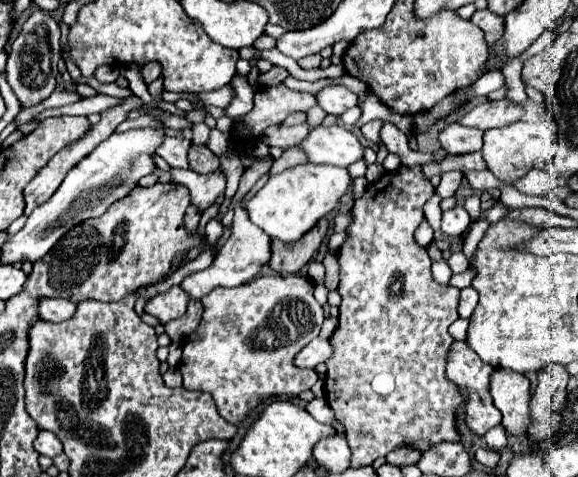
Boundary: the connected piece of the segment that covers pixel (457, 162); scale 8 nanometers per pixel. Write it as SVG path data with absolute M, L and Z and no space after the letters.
M465 153L465 155L447 155L439 165L427 163L423 165L425 177L429 179L435 173L445 173L445 171L459 171L459 173L467 173L467 171L481 171L487 169L485 161L481 157L481 153Z

